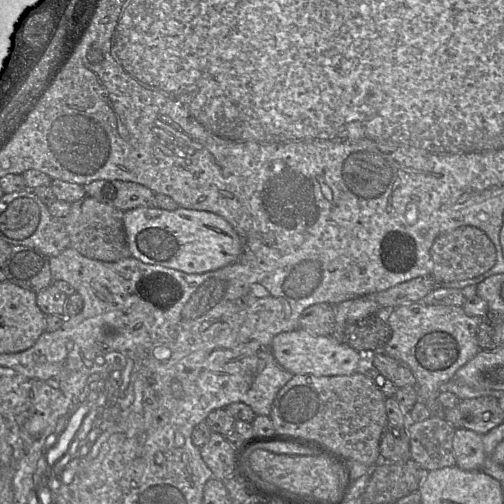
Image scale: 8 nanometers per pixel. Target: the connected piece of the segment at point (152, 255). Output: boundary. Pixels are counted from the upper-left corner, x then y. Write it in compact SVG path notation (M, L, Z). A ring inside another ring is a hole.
M156 206L134 208L124 213L124 229L131 256L148 264L158 264L185 273L205 273L234 263L242 253L242 240L222 216L204 210L179 207L166 210Z

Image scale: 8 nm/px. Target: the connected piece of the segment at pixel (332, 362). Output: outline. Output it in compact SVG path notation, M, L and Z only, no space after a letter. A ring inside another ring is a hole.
M301 328L276 335L272 340L272 353L276 361L293 375L351 375L367 362L363 354L333 335L314 335Z

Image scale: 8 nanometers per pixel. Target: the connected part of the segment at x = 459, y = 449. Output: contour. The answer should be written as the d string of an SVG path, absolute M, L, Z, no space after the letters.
M457 428L453 437L456 465L463 470L481 470L486 454L482 435L475 431Z

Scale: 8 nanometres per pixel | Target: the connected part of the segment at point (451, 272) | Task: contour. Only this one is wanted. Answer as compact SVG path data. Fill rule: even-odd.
M460 226L439 235L432 244L432 276L437 283L465 280L482 275L496 263L496 249L490 238L477 227Z

